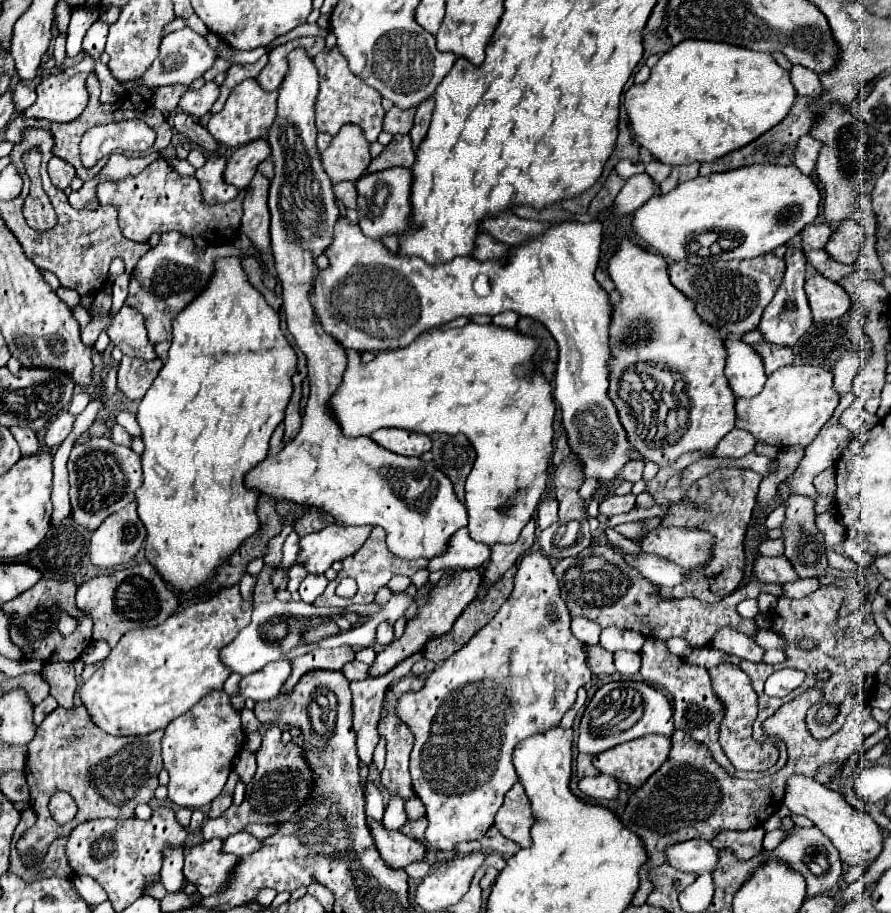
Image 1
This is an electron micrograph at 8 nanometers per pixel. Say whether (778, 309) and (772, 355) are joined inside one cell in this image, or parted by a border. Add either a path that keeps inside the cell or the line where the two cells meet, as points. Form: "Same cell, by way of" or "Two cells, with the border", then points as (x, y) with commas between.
Two cells, with the border (758, 329), (763, 333), (763, 338), (765, 338), (767, 342), (778, 344), (779, 346), (792, 347)

